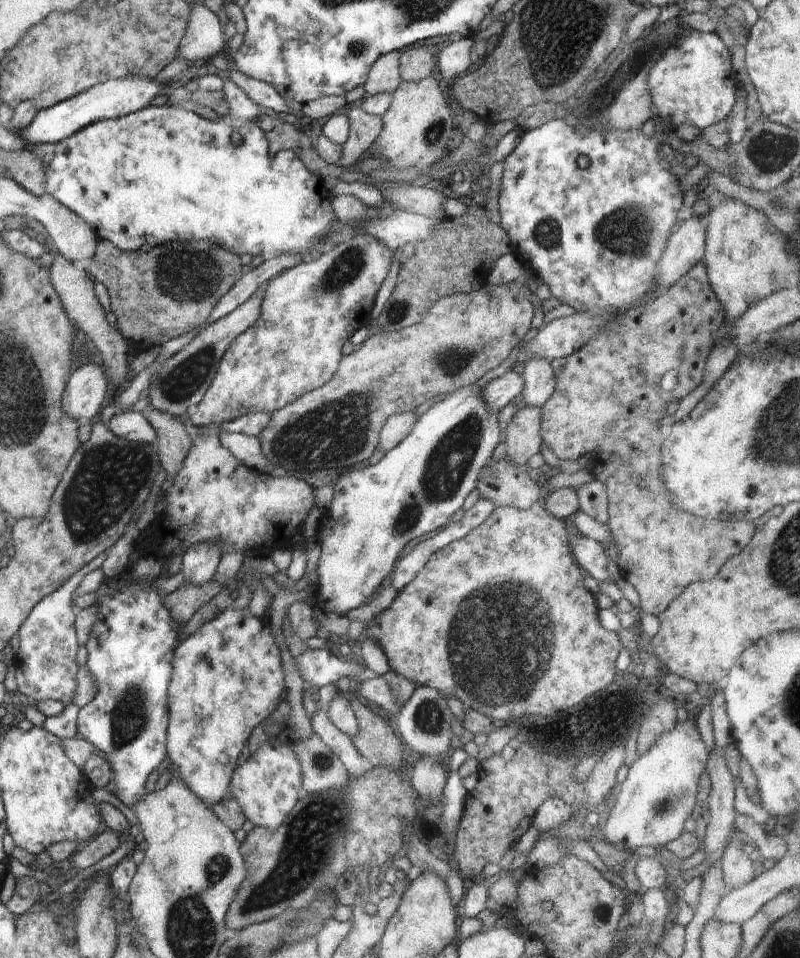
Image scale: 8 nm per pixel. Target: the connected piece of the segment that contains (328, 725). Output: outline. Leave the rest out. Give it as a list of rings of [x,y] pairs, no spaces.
[[[319,708],[311,720],[314,734],[324,742],[324,745],[331,751],[330,754],[342,762],[349,776],[354,779],[365,776],[371,767],[356,749],[352,738],[335,728],[327,712]]]

